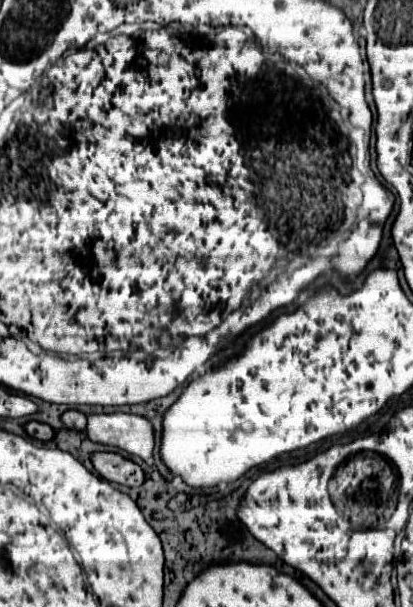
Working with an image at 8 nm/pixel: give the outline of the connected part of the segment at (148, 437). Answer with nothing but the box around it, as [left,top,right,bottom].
[86,413,154,461]

